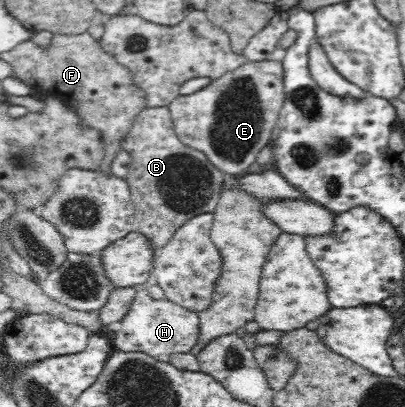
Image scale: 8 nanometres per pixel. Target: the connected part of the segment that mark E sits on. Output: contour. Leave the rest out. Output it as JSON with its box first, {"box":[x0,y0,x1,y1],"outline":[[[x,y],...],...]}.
{"box":[169,61,285,175],"outline":[[[248,61],[197,93],[180,94],[169,106],[178,138],[189,148],[204,153],[224,174],[242,175],[257,164],[258,153],[274,139],[278,114],[285,103],[283,75],[280,61]]]}

